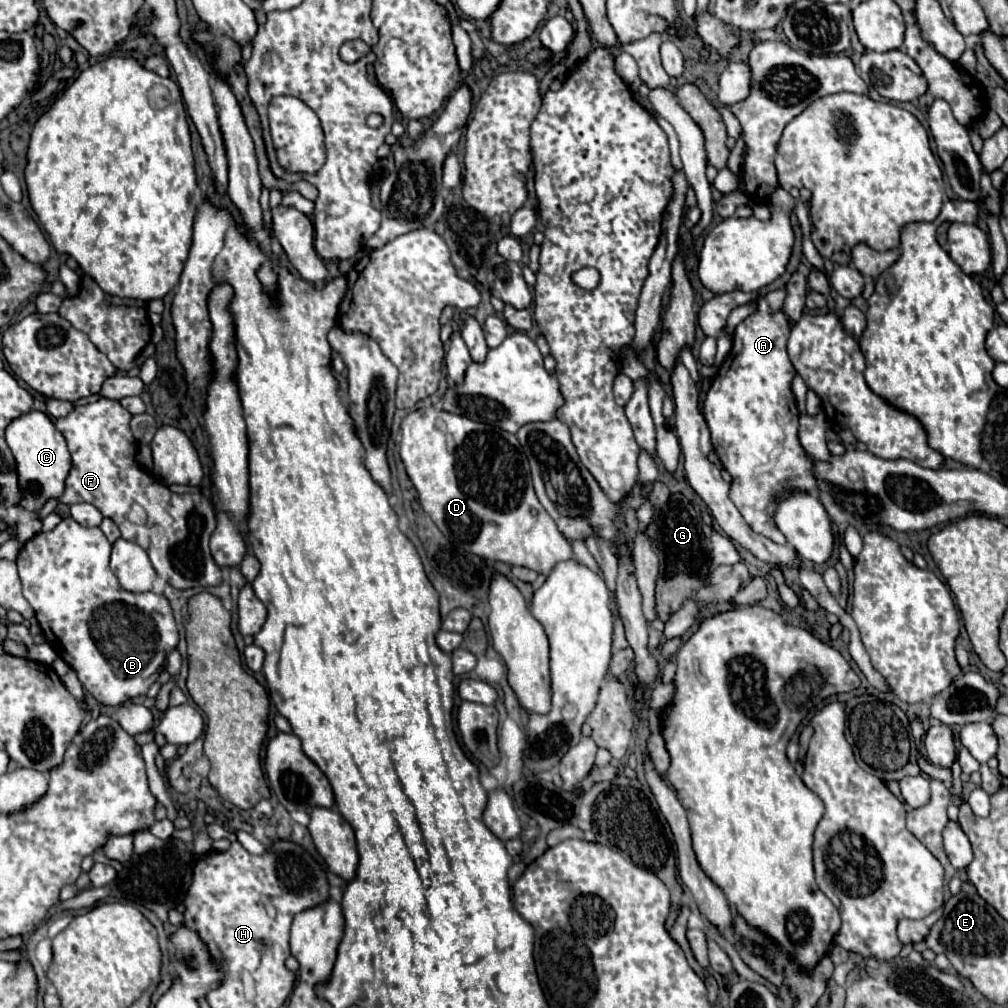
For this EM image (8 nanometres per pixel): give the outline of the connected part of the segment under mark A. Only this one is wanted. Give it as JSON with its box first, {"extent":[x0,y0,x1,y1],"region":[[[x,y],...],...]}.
{"extent":[703,291,819,545],"region":[[[785,291],[767,293],[757,301],[757,313],[735,327],[729,357],[719,367],[703,401],[713,449],[731,475],[729,499],[755,533],[779,545],[785,545],[785,537],[773,519],[777,497],[791,489],[813,495],[819,491],[813,457],[799,443],[799,411],[791,391],[795,369],[785,349],[791,321],[781,311],[783,299]]]}

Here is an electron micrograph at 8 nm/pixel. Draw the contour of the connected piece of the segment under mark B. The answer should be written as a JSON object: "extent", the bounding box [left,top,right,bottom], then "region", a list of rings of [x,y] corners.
{"extent":[17,519,179,707],"region":[[[63,519],[53,531],[39,533],[27,541],[17,557],[23,595],[35,609],[35,617],[53,645],[55,653],[77,673],[81,685],[101,703],[119,707],[123,701],[145,695],[157,681],[157,675],[169,655],[177,647],[179,633],[169,601],[153,591],[125,591],[115,573],[109,569],[111,543],[99,527],[83,527],[75,519]]]}

